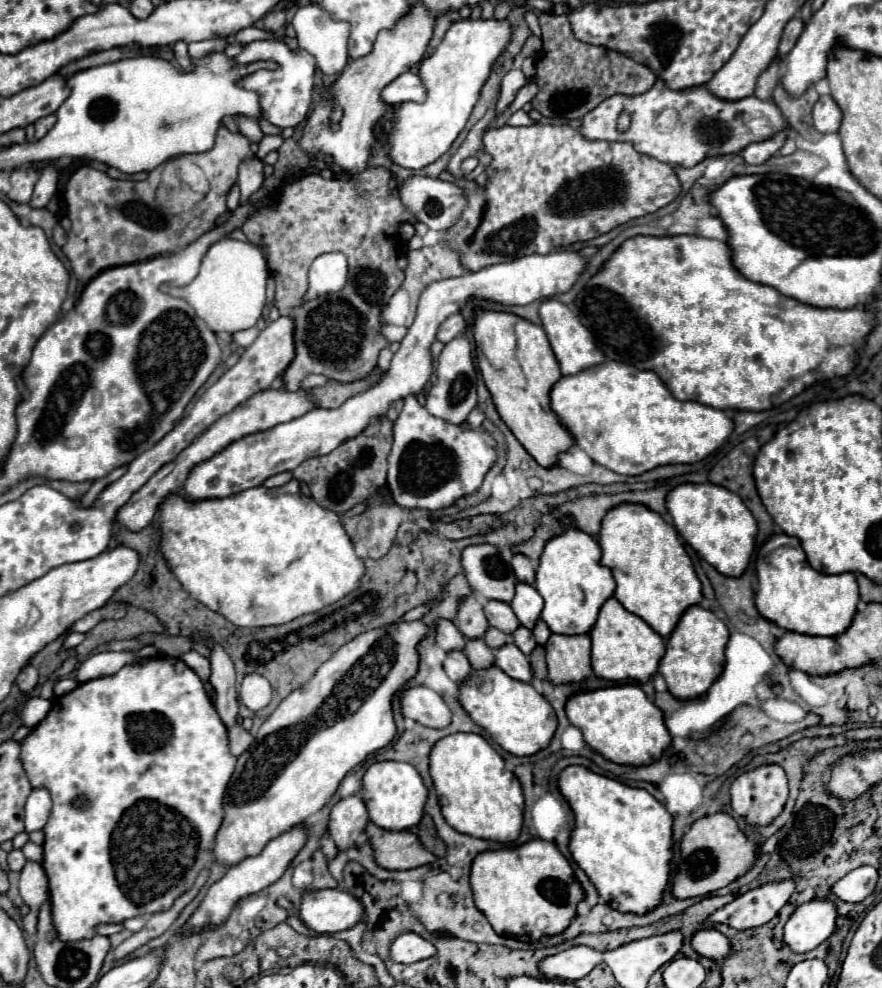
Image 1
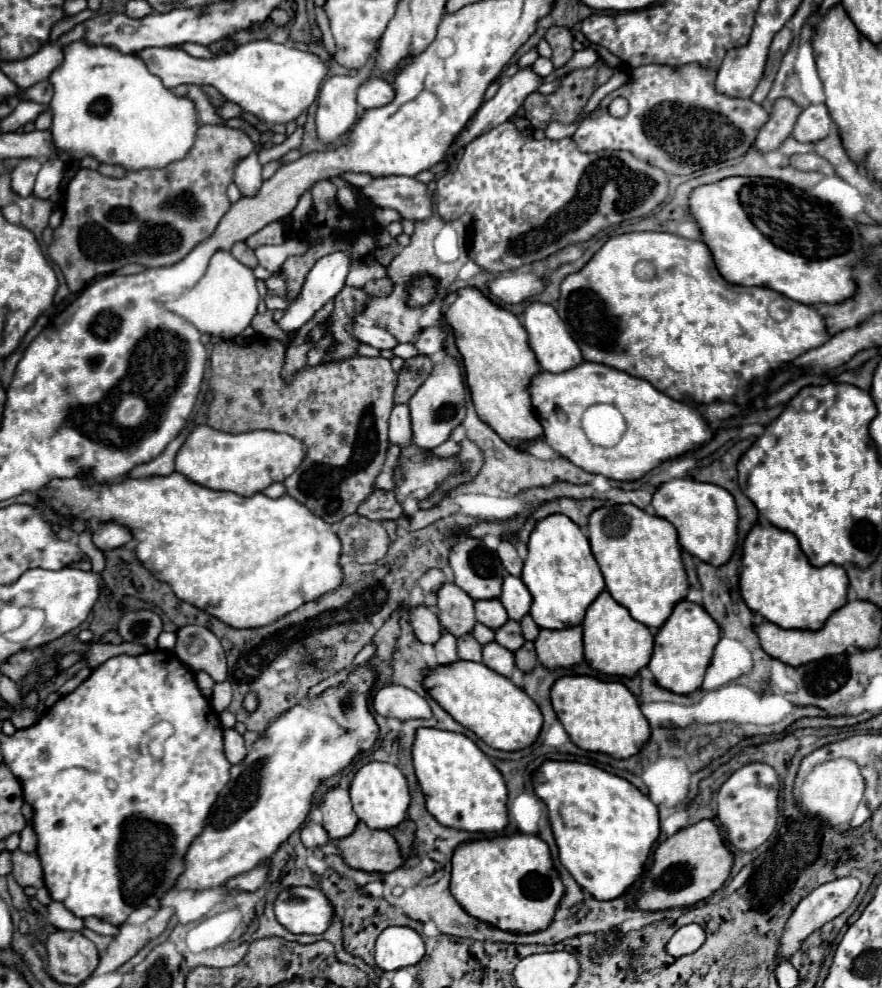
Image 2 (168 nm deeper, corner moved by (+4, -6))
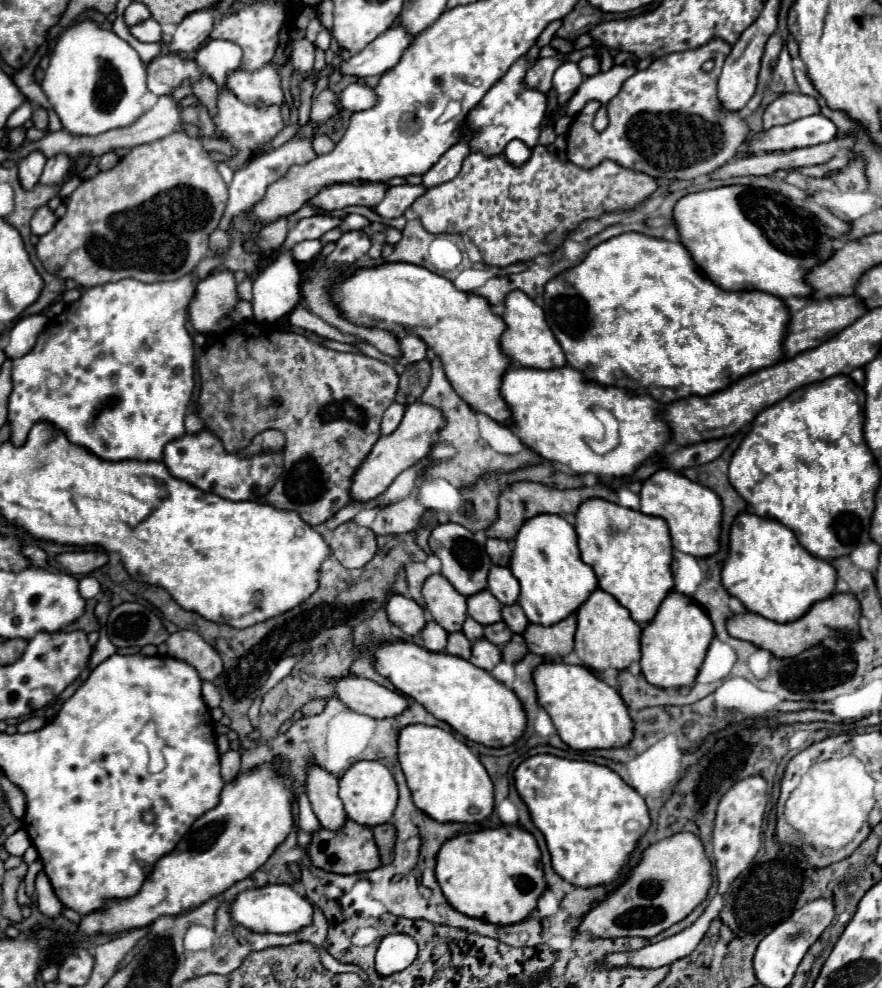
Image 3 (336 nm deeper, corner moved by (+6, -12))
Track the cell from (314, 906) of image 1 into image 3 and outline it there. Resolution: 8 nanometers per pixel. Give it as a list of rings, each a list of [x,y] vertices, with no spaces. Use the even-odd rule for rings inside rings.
[[[266,884],[262,888],[240,892],[230,904],[230,918],[250,932],[288,934],[298,932],[312,922],[312,904],[288,884]]]

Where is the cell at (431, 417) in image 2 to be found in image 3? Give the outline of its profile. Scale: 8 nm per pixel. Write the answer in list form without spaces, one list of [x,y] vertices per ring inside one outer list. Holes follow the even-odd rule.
[[[414,402],[406,408],[406,414],[400,422],[400,426],[388,434],[388,436],[380,436],[380,440],[372,446],[372,452],[362,460],[360,468],[356,470],[356,474],[352,476],[352,484],[350,484],[350,496],[352,496],[352,504],[364,504],[368,500],[374,500],[378,496],[384,494],[384,490],[392,484],[392,480],[404,472],[406,468],[418,464],[420,460],[424,460],[436,440],[436,432],[444,426],[444,418],[440,414],[440,410],[436,410],[434,406],[422,404],[422,402]]]

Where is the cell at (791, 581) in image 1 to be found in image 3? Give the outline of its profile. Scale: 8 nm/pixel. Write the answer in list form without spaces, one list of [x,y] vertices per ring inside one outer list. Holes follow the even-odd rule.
[[[740,512],[730,528],[730,554],[722,564],[722,586],[728,594],[740,598],[746,610],[756,612],[768,620],[792,622],[798,620],[816,600],[824,600],[836,592],[836,570],[828,560],[812,556],[800,542],[794,532],[772,518],[760,518],[750,512]]]

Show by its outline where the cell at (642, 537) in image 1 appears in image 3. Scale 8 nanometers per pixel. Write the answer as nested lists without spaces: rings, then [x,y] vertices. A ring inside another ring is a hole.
[[[590,498],[582,502],[574,516],[582,560],[594,568],[598,586],[612,594],[624,608],[628,608],[638,624],[650,622],[660,602],[674,588],[668,524],[662,518],[622,508],[602,498]]]

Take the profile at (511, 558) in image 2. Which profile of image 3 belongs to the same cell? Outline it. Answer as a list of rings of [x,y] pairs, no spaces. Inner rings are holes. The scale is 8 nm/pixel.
[[[488,538],[486,540],[486,552],[490,556],[490,560],[498,566],[508,566],[510,562],[510,554],[512,554],[512,548],[506,540],[498,540],[498,538]]]

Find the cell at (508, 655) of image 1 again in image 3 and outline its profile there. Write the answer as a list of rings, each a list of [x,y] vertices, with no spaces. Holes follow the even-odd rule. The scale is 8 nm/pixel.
[[[480,638],[472,644],[472,658],[470,662],[478,668],[484,668],[484,670],[492,670],[498,662],[502,660],[502,654],[500,654],[500,648],[492,642],[488,642],[486,638]]]

